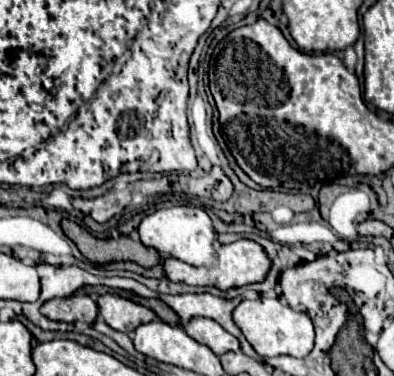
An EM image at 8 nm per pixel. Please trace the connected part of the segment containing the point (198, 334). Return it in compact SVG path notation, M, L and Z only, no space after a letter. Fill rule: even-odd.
M197 317L191 319L185 325L185 331L199 343L207 345L215 355L223 355L227 351L241 351L239 349L239 341L237 337L233 337L231 333L227 333L217 321L207 319L207 317Z

